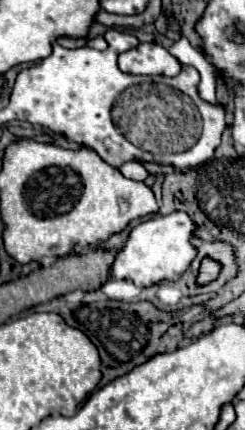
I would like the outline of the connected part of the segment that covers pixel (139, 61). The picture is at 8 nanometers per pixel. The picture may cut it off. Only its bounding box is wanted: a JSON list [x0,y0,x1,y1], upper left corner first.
[119,43,181,77]

